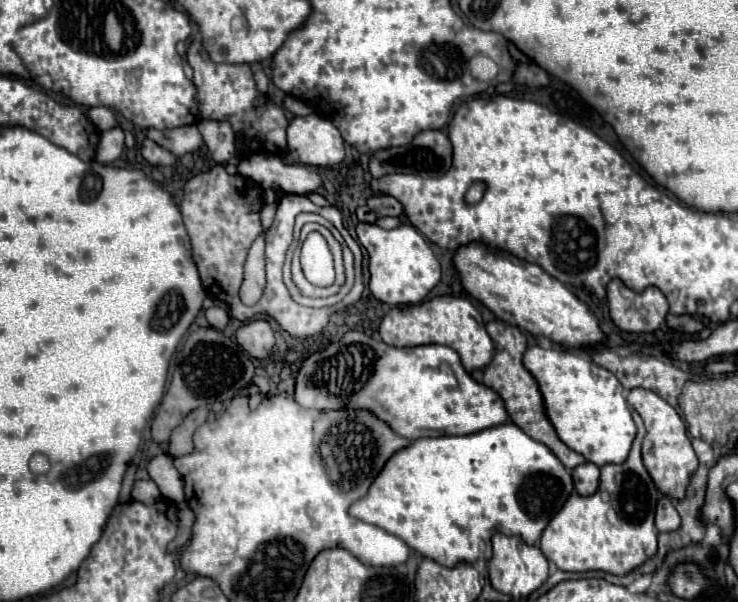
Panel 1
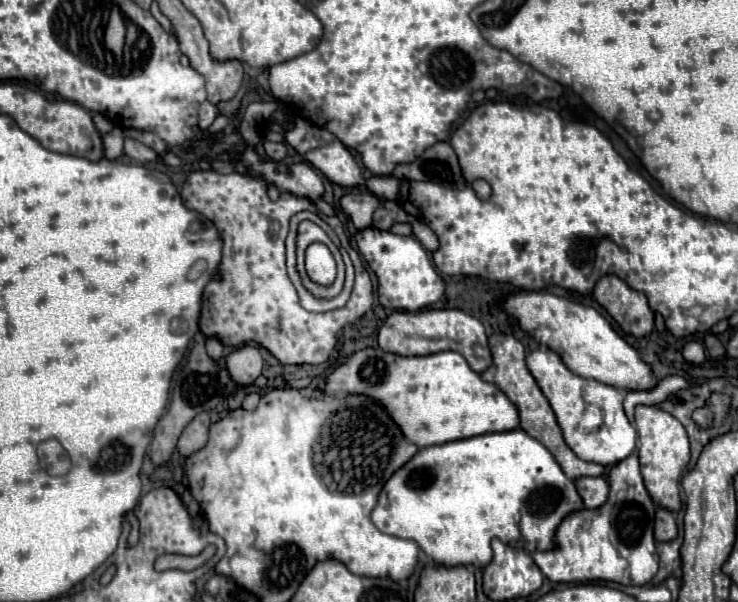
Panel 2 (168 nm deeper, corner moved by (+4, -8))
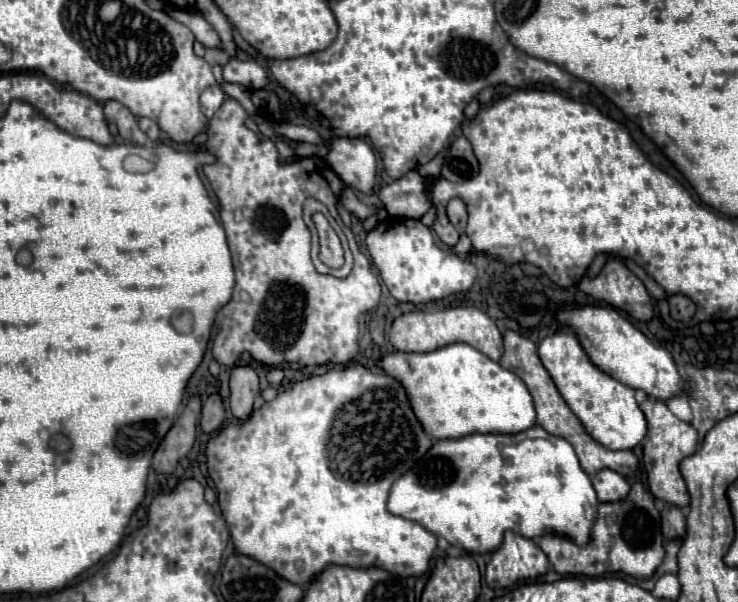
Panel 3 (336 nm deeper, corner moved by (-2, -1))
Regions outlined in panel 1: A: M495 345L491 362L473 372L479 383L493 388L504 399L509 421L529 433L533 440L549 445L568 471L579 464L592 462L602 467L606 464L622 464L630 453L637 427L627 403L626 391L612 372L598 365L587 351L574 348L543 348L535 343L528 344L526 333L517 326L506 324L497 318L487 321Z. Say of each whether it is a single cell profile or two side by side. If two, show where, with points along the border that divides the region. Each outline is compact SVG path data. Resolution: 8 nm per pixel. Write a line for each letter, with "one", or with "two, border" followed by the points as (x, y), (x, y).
A: two, border (529, 345), (522, 355), (522, 363), (536, 380), (547, 417), (557, 435), (587, 460)

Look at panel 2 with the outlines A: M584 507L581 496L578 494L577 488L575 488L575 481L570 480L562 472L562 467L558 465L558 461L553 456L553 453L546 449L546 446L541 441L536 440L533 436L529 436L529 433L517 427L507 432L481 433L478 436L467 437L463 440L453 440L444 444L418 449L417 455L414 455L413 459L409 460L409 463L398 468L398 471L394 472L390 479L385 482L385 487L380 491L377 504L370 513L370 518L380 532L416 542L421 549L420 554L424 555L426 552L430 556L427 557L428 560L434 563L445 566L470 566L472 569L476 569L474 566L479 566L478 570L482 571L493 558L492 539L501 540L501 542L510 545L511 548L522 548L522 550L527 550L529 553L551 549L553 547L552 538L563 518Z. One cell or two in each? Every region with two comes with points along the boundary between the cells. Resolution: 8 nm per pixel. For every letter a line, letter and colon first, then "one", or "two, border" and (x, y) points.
A: one

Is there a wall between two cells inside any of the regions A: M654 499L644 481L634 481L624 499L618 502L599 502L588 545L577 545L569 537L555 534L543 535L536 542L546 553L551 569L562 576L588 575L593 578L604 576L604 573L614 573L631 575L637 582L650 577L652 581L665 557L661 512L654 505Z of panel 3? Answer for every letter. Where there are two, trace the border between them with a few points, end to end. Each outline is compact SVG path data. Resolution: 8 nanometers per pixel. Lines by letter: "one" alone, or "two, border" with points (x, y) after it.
A: one

